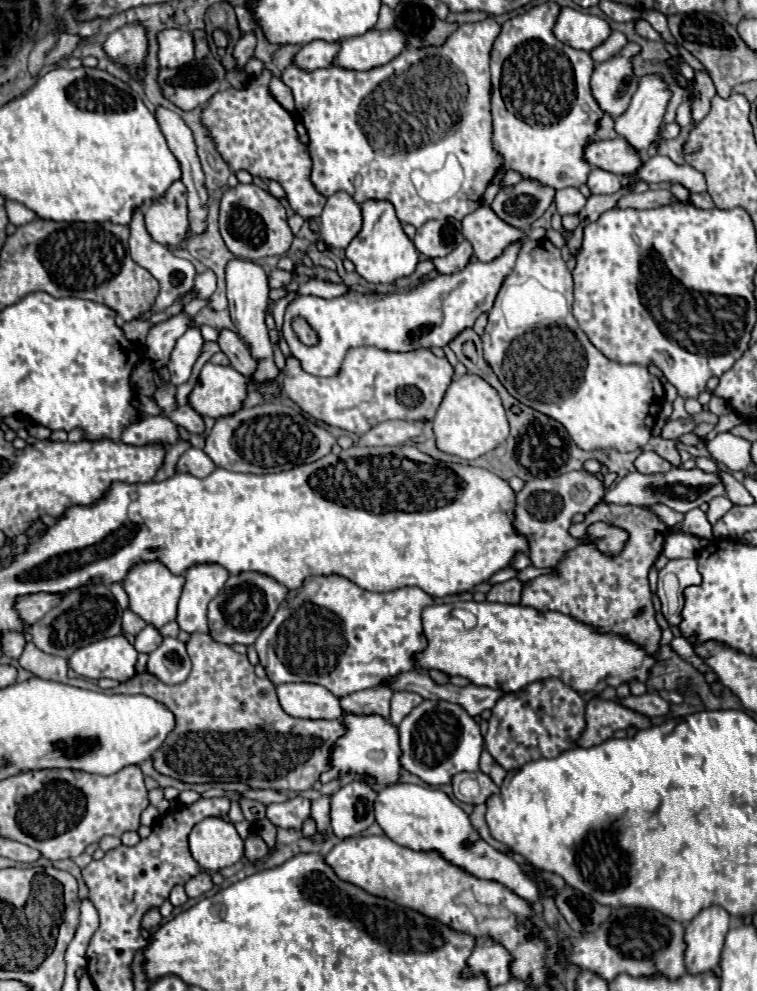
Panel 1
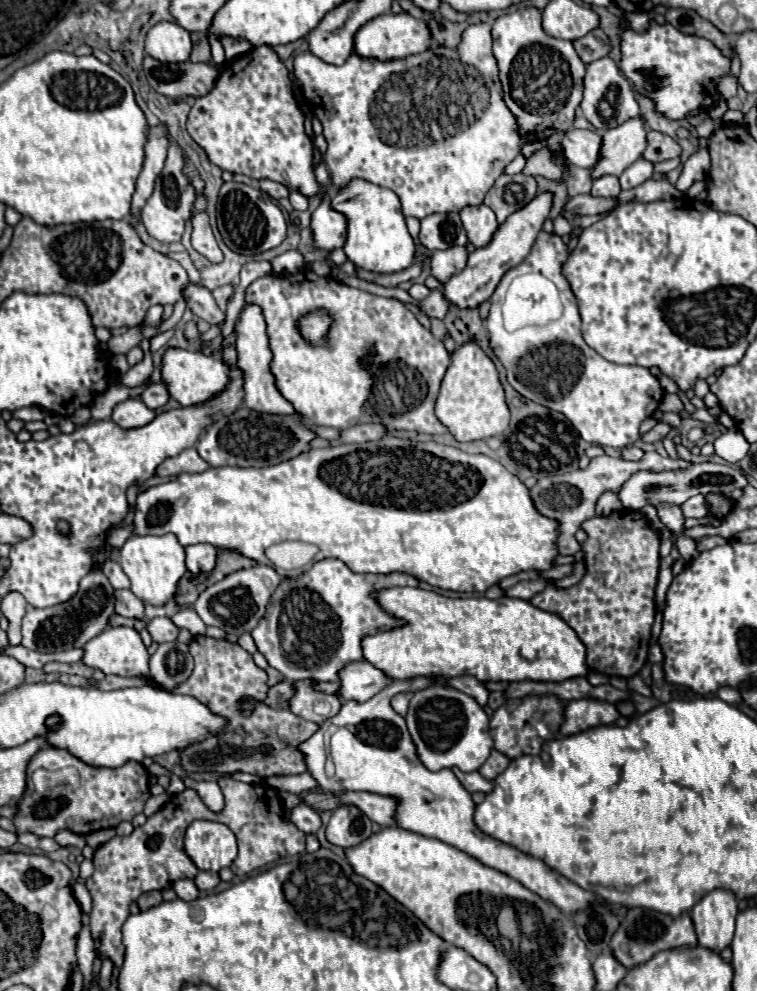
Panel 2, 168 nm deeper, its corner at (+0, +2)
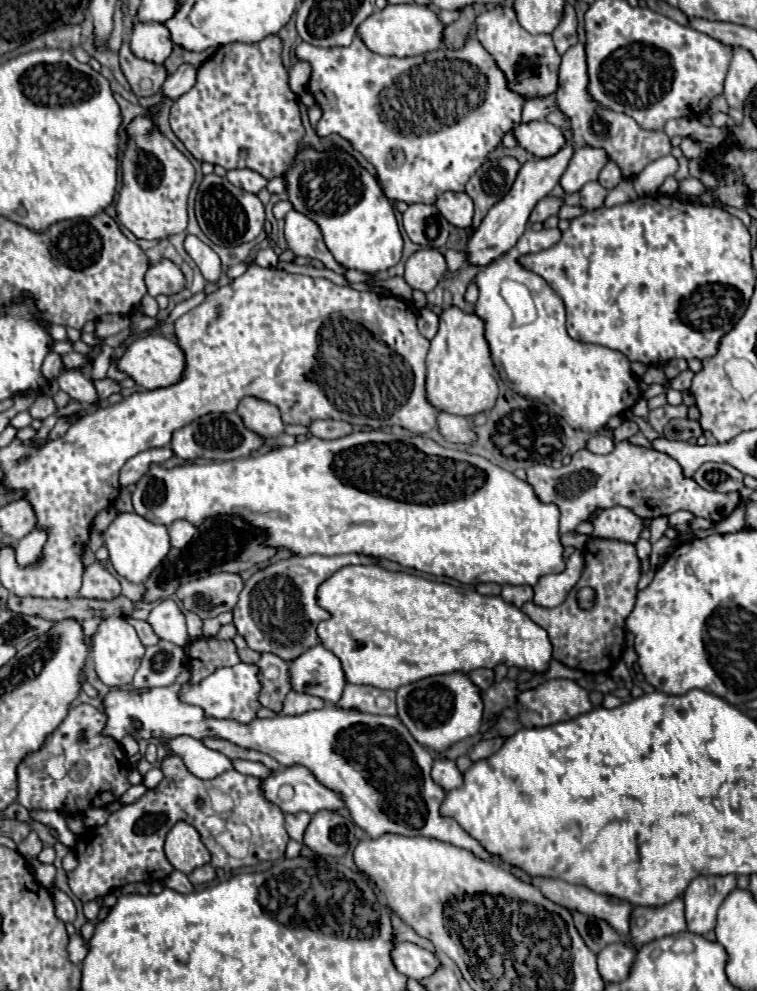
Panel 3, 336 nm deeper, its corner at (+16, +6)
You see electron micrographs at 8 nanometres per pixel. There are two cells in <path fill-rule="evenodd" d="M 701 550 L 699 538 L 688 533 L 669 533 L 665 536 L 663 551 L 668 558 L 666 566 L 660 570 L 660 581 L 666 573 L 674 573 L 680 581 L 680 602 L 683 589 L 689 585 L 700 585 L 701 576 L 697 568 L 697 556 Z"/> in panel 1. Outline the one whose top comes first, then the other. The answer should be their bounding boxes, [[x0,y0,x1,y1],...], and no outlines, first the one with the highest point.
[[663,532,701,560],[660,558,701,602]]

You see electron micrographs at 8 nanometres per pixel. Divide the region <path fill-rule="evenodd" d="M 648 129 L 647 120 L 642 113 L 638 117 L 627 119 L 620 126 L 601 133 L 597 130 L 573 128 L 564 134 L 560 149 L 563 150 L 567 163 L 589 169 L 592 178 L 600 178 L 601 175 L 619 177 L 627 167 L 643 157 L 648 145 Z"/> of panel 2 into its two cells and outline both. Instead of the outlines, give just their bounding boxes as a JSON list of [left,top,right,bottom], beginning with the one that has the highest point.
[[590,113,648,178],[560,128,602,171]]

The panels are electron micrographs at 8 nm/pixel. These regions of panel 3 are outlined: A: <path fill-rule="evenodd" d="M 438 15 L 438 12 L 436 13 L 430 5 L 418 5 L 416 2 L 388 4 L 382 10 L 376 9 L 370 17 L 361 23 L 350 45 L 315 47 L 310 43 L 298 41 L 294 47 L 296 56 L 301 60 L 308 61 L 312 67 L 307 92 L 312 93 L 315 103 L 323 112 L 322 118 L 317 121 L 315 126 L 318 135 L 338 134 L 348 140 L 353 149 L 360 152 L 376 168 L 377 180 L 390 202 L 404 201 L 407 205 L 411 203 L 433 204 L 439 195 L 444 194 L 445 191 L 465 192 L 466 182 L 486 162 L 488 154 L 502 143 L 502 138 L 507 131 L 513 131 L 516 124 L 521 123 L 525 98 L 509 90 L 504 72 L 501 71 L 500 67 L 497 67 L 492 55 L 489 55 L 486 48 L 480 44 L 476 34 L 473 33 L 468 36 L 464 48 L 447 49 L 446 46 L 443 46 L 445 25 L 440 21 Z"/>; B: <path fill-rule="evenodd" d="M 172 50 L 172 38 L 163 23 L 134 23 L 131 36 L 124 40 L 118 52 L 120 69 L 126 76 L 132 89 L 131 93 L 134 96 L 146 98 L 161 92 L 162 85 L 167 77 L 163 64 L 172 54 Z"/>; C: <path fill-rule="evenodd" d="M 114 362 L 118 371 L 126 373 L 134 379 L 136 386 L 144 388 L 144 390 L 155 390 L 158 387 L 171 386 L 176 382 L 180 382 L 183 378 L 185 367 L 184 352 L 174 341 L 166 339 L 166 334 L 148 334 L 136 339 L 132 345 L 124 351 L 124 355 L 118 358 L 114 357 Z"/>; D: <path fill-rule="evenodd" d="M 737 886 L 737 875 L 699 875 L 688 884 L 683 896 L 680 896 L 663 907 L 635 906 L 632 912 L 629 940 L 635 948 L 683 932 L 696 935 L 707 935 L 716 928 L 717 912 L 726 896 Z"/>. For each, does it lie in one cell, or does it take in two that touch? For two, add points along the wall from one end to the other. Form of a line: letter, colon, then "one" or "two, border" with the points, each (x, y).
A: two, border (357, 33), (373, 52), (384, 55), (401, 57), (416, 55), (435, 50), (442, 45)
B: two, border (128, 39), (130, 49), (138, 57), (162, 64)
C: one
D: two, border (683, 896), (684, 918), (687, 931)

